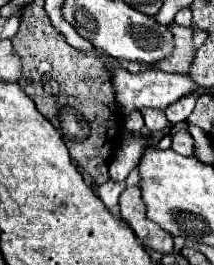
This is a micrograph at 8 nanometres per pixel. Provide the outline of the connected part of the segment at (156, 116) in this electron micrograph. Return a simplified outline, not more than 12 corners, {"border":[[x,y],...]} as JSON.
{"border":[[142,109],[148,131],[162,131],[170,121],[162,109]]}

